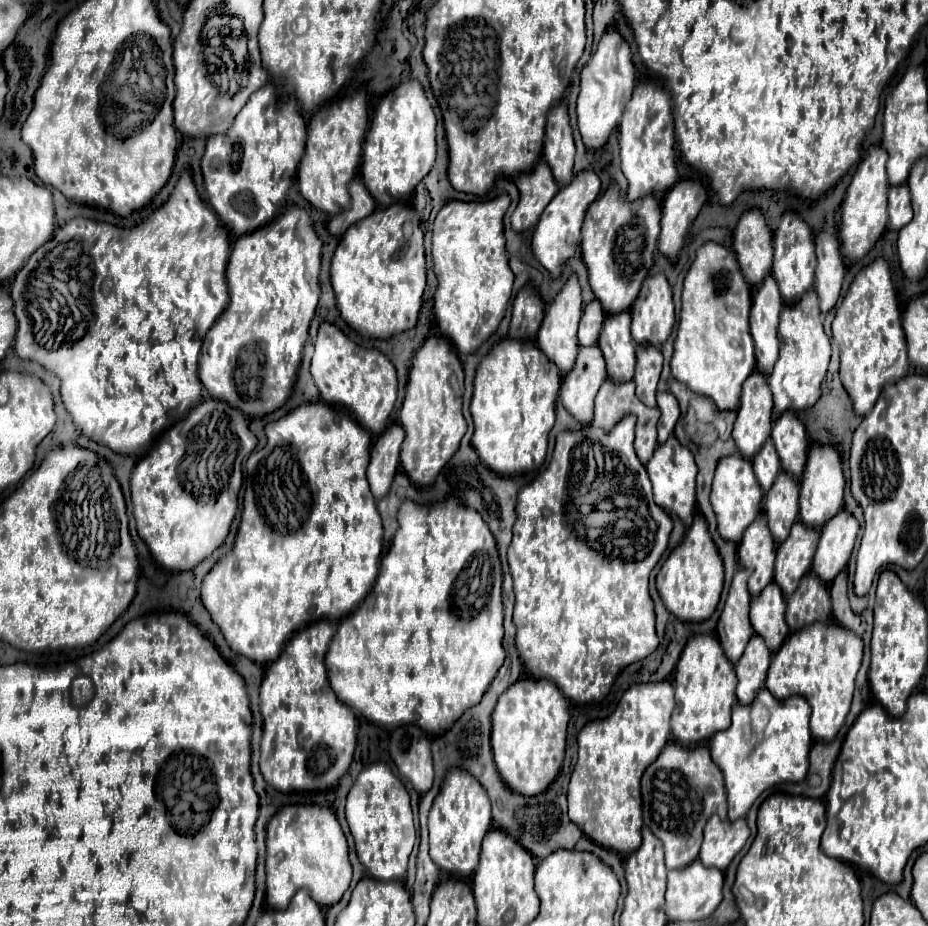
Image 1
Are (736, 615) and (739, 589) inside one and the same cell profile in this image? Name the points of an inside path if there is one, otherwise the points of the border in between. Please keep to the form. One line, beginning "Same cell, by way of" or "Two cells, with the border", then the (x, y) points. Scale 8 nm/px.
Same cell, by way of (741, 608)

